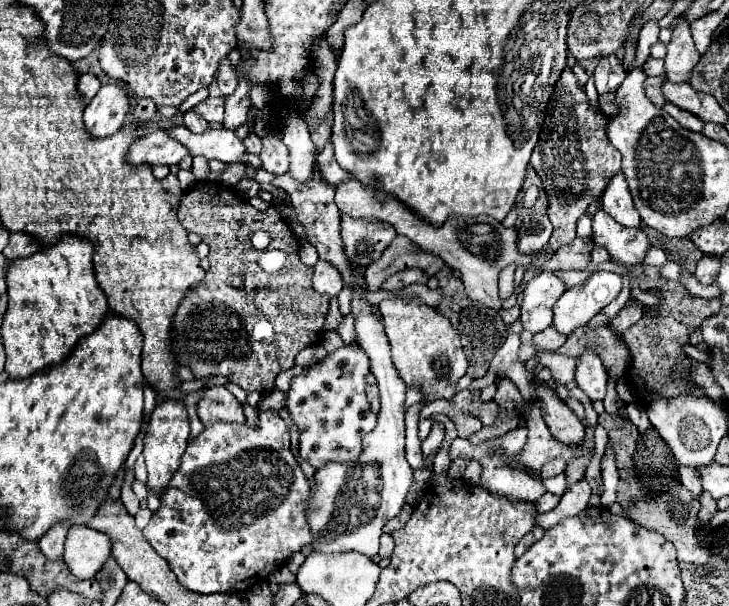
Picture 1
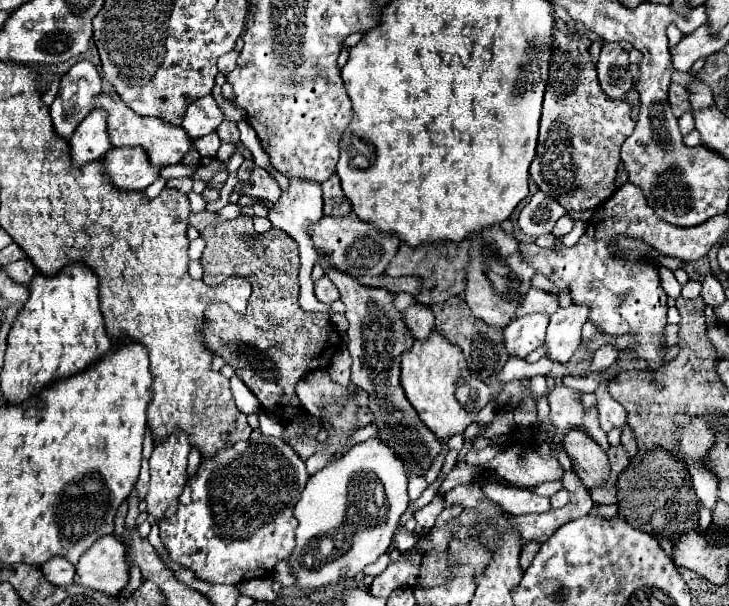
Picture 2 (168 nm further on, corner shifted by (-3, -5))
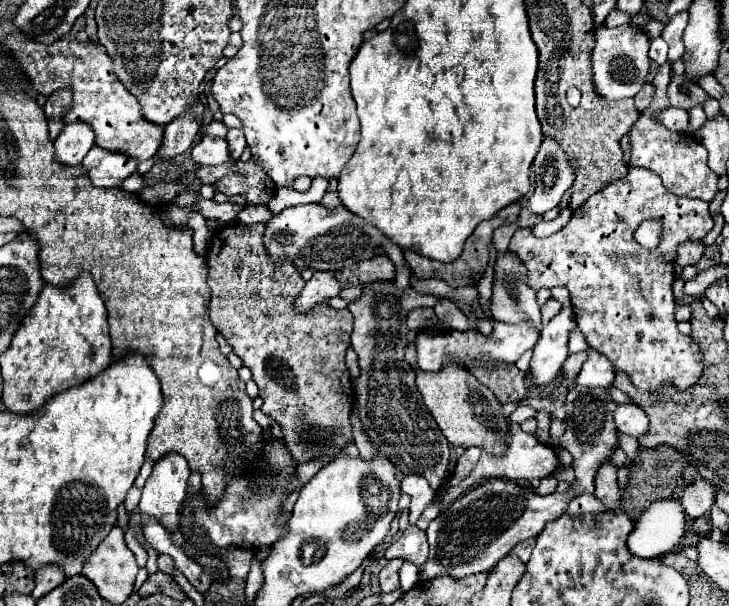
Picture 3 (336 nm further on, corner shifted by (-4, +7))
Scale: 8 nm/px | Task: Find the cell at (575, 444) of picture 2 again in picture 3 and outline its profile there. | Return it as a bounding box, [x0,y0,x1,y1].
[594,460,620,510]

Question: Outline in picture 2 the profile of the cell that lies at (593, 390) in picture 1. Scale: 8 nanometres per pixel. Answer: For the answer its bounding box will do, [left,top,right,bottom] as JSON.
[595,384,627,432]

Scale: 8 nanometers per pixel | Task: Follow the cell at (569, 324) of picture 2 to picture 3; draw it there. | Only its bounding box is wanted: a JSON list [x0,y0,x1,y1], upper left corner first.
[530,306,576,386]

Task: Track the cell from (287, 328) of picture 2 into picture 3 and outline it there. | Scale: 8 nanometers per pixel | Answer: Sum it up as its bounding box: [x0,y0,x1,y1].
[206,222,354,462]

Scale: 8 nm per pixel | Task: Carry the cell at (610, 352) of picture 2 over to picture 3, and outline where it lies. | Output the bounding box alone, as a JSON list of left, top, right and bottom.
[562,352,588,384]

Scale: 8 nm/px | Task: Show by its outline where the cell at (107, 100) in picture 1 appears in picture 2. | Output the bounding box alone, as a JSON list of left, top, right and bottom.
[69,110,109,166]

